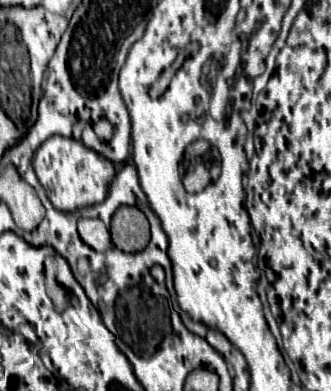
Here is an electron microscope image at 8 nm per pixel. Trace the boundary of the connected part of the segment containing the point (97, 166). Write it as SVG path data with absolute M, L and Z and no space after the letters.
M54 135L36 149L32 157L32 167L40 185L46 189L48 199L60 211L76 211L78 207L88 207L100 203L106 197L106 191L120 165L114 165L94 151L86 149L80 141L68 139L62 135Z

